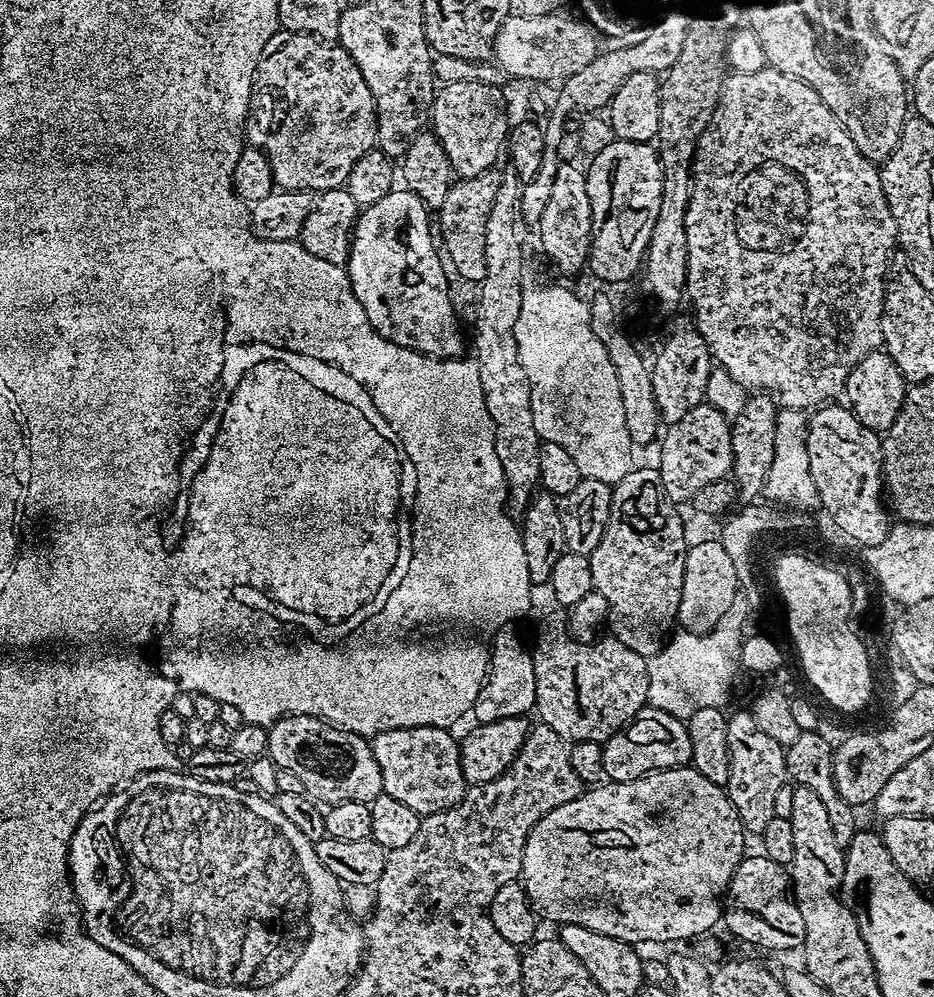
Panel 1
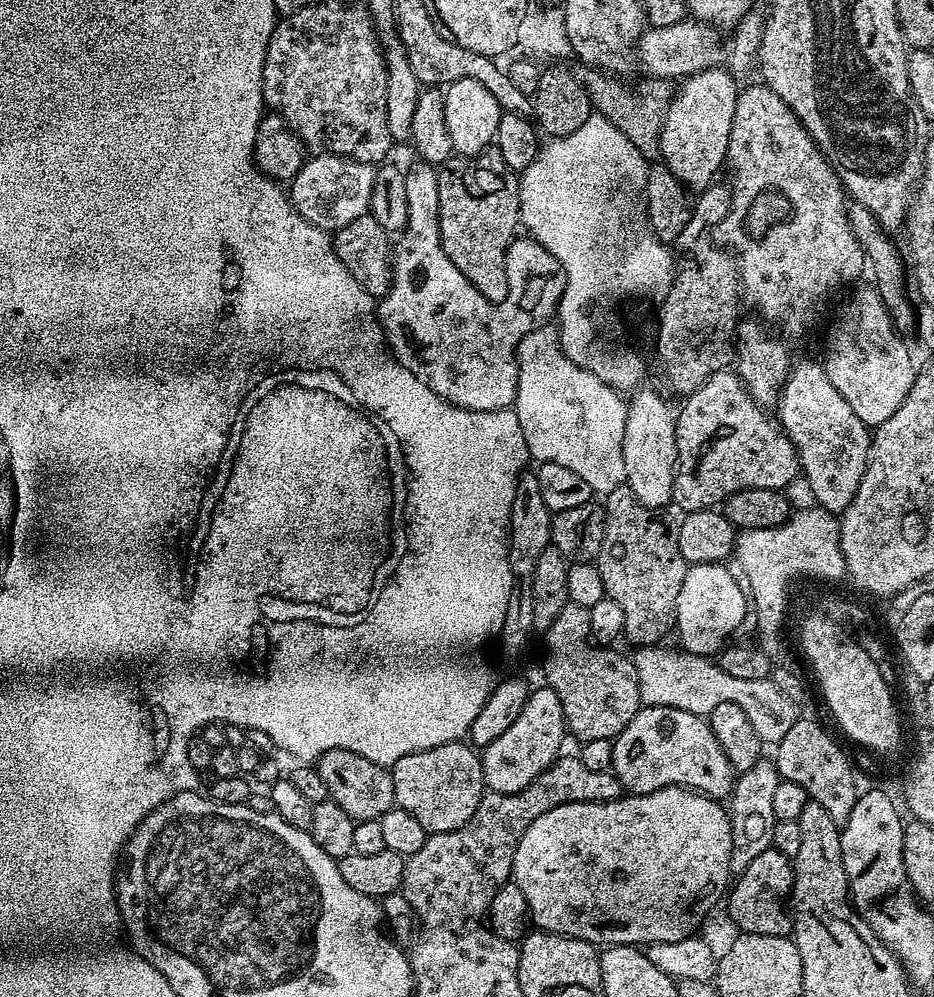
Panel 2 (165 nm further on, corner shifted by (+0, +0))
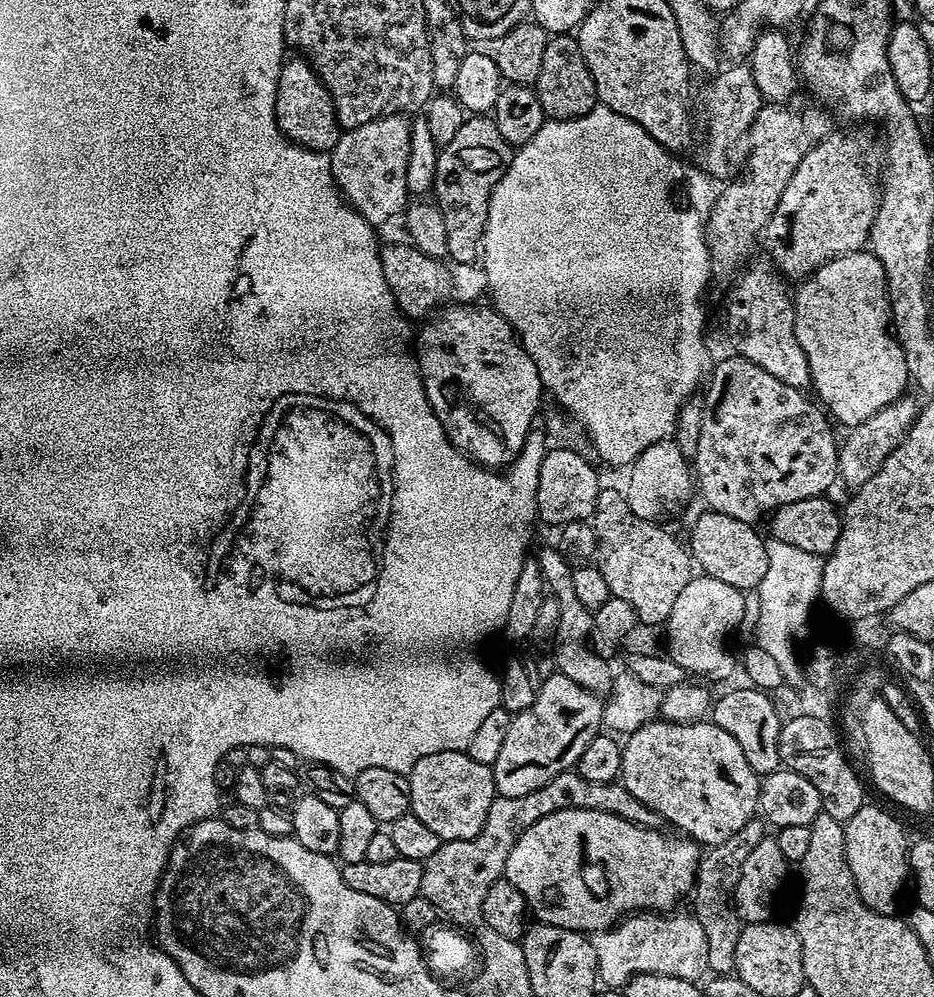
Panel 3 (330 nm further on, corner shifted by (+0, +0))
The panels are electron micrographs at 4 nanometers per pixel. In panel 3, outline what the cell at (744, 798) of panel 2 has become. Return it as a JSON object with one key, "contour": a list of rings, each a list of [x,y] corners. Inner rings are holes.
{"contour":[[[754,818],[738,830],[738,834],[730,834],[726,842],[715,845],[712,852],[703,857],[698,869],[698,879],[694,885],[696,908],[694,914],[698,922],[702,922],[702,930],[706,930],[706,950],[708,951],[708,972],[712,974],[728,974],[736,967],[736,951],[738,938],[742,934],[744,924],[740,911],[736,909],[736,887],[742,878],[742,868],[746,858],[750,858],[754,846],[766,839],[766,824],[763,819]]]}

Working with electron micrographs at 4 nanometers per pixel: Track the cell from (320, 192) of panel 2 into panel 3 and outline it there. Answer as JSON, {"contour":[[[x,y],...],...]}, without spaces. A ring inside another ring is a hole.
{"contour":[[[389,114],[357,128],[349,128],[332,147],[332,177],[340,195],[366,222],[381,226],[401,215],[410,203],[406,162],[410,158],[410,124],[403,115]]]}

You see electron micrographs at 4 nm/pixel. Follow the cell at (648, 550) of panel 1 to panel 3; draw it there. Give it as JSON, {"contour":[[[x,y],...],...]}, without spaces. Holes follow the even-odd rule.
{"contour":[[[601,487],[594,527],[602,534],[598,544],[598,567],[613,596],[634,606],[637,621],[660,626],[674,610],[674,602],[694,579],[694,561],[689,549],[679,544],[659,523],[638,518],[630,510],[625,493],[618,487]]]}

